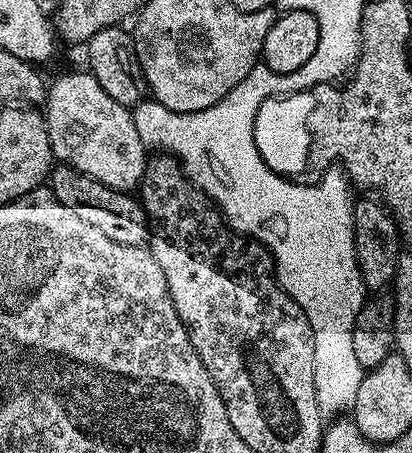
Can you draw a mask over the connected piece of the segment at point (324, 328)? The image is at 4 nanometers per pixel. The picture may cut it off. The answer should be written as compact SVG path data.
M258 64L246 76L246 80L242 80L234 88L230 88L230 92L226 92L226 96L222 96L222 100L218 100L218 104L214 104L205 110L198 112L190 112L183 114L182 112L174 112L170 108L163 106L161 102L155 100L145 100L132 110L132 119L134 120L134 128L138 128L138 136L142 139L145 147L152 148L152 146L161 146L165 155L171 156L173 159L179 161L181 170L184 171L185 178L196 186L208 198L216 203L219 211L224 216L225 222L236 231L237 234L245 235L265 246L268 247L273 259L274 269L276 272L276 281L279 282L280 287L291 296L296 303L302 308L302 312L310 320L310 328L314 336L314 392L318 396L318 408L320 409L320 417L324 420L332 420L337 416L343 415L345 411L352 407L354 400L358 396L358 388L362 384L365 371L362 364L358 364L358 360L354 356L354 336L352 329L356 323L358 312L364 307L366 301L366 287L362 276L360 275L360 265L356 259L356 223L352 220L352 212L354 209L354 197L352 194L354 187L348 180L348 175L344 173L339 165L332 164L332 167L317 180L313 186L303 186L300 180L289 180L280 174L276 174L270 167L263 162L262 156L259 155L258 148L255 147L255 117L258 116L258 110L263 102L268 98L276 95L285 95L289 93L290 86L289 75L279 74L270 69L269 66Z

